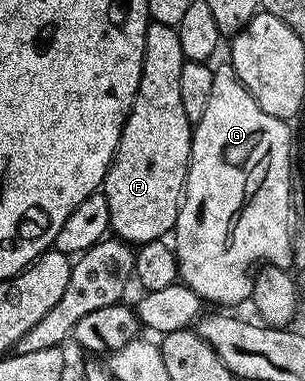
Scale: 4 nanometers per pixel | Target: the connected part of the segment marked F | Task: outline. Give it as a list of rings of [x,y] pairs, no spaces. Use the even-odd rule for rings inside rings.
[[[150,22],[145,31],[145,56],[141,66],[139,89],[125,119],[119,145],[115,149],[103,184],[109,210],[109,230],[116,238],[130,245],[165,239],[168,231],[170,234],[177,225],[177,214],[181,211],[181,201],[185,194],[185,178],[189,172],[193,144],[193,127],[187,113],[183,113],[183,101],[179,94],[179,73],[183,73],[185,62],[187,60],[183,57],[176,27]]]

